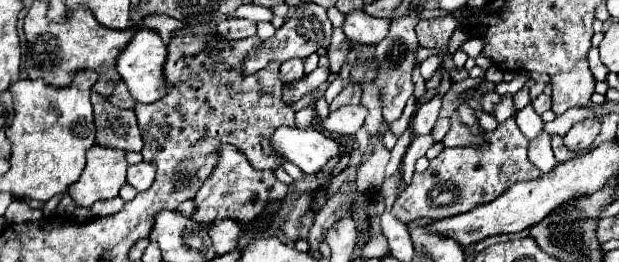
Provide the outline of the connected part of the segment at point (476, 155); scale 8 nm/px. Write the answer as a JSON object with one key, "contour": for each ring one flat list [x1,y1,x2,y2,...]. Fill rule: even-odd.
{"contour":[[515,119,499,123,495,131,483,129,481,133,485,133,483,143,443,149,423,173,415,173,411,183,393,203,393,217,401,223,411,223,419,217,445,219,461,215,481,203,493,201,517,181,531,181,541,177,541,171,527,157,529,139,519,131]]}

